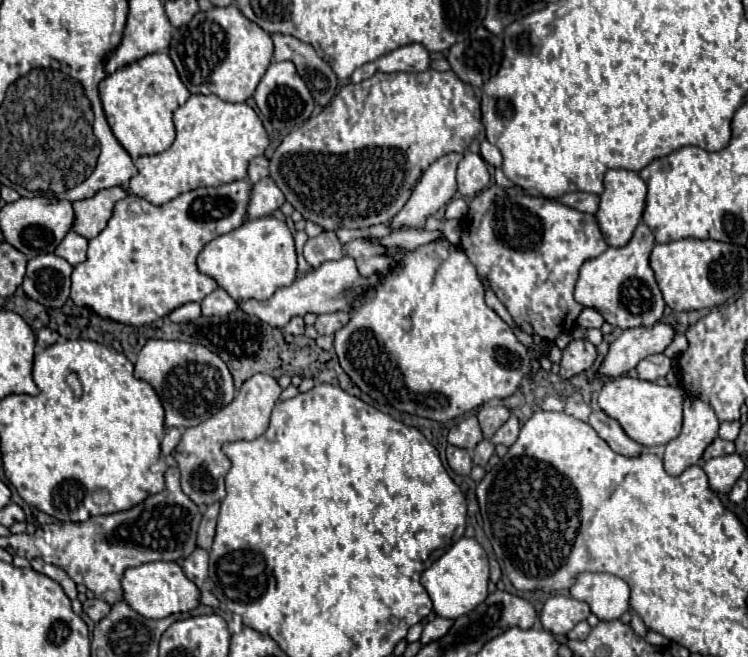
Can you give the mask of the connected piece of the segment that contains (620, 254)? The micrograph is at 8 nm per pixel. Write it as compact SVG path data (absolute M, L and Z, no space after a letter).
M640 222L632 240L626 246L608 248L598 258L584 262L580 278L576 282L574 298L582 306L598 310L606 322L618 326L620 330L656 324L662 318L666 304L648 262L654 244L656 240L652 230L644 222Z

